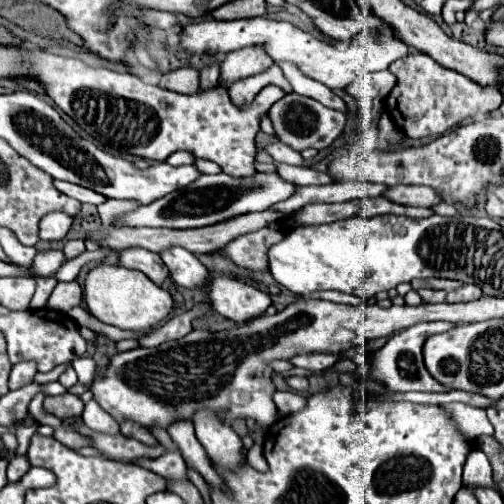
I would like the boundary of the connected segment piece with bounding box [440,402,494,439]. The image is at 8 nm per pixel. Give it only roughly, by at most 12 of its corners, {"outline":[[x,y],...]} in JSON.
{"outline":[[460,402],[440,406],[469,439],[493,435],[486,410]]}

